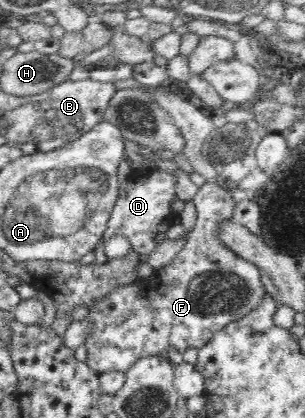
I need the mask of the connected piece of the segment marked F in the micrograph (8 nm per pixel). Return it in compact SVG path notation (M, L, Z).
M207 180L194 195L198 211L196 227L179 254L168 265L154 270L146 280L122 287L89 308L87 319L92 321L92 334L83 346L88 351L87 364L93 372L102 374L116 370L125 373L142 356L165 356L168 348L180 353L191 347L200 348L214 333L250 314L263 302L268 294L262 286L259 267L236 256L218 239L218 226L232 218L236 196L237 192L226 183Z

